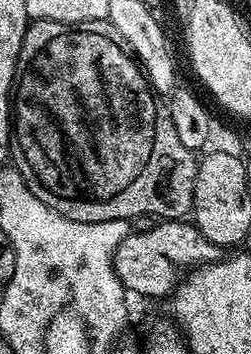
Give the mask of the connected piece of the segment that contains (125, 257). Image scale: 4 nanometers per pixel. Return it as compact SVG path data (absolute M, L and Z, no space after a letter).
M164 219L156 225L153 231L133 230L120 242L112 258L116 276L122 281L125 292L132 294L133 291L148 299L171 296L185 272L201 267L203 263L216 263L222 257L222 248L206 241L191 221Z

